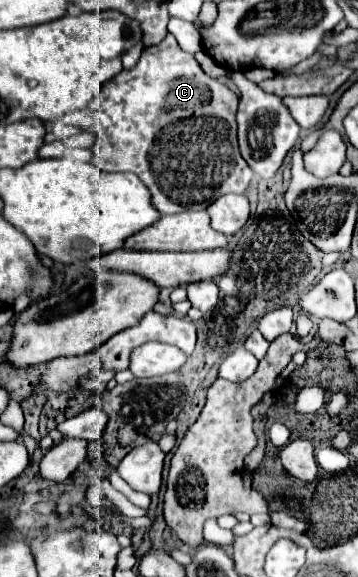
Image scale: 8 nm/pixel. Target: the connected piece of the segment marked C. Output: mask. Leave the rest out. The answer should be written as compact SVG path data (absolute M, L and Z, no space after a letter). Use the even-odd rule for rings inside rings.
M167 33L159 45L143 49L139 63L133 69L121 71L113 81L105 83L101 93L91 99L85 113L67 113L61 121L79 125L97 135L93 145L93 165L97 169L109 173L135 173L147 185L151 203L159 213L183 213L191 209L207 209L207 205L221 195L243 193L247 189L253 171L247 161L243 161L237 147L237 105L239 95L217 79L207 77L195 57L185 53L177 39ZM157 137L169 139L169 153L159 153L155 145Z

